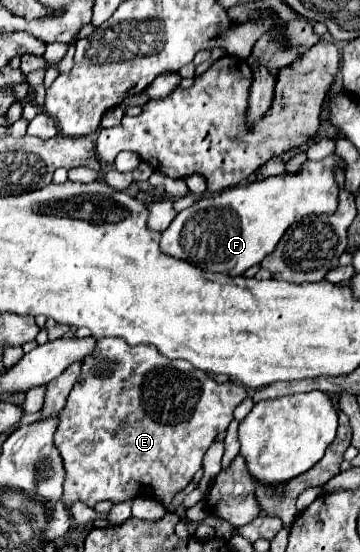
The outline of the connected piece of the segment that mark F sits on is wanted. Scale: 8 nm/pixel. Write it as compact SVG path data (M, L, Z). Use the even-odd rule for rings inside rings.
M336 155L326 157L322 161L306 161L306 165L302 167L302 171L298 175L288 175L288 173L272 175L272 177L264 177L262 181L248 183L244 187L236 185L236 187L226 189L218 195L202 197L192 207L184 209L176 215L176 219L170 223L170 229L166 229L162 233L160 249L166 255L188 261L190 265L196 265L196 267L204 267L208 271L228 273L228 275L244 275L246 269L250 269L252 265L258 265L268 253L272 253L272 249L276 247L276 243L280 241L284 231L292 225L292 221L298 221L300 217L308 215L308 213L336 211L338 185L334 181L334 169L338 165L344 169L344 163Z

